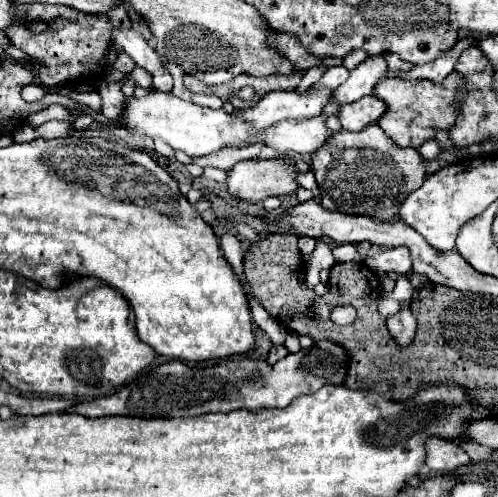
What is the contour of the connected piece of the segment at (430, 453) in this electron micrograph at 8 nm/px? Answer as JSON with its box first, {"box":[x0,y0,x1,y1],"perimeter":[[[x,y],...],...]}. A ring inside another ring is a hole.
{"box":[426,437,470,473],"perimeter":[[[428,437],[426,439],[426,465],[430,471],[444,471],[450,473],[458,465],[468,463],[470,457],[464,453],[464,449],[452,441],[444,441],[440,437]]]}

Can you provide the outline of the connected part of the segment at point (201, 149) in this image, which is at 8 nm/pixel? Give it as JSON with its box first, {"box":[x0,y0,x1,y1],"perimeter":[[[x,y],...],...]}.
{"box":[116,91,254,157],"perimeter":[[[150,91],[144,97],[126,97],[124,109],[122,109],[120,117],[116,119],[116,125],[122,125],[128,131],[138,133],[138,135],[162,139],[172,149],[184,151],[190,157],[210,155],[214,151],[228,147],[228,145],[242,147],[244,141],[254,143],[252,125],[244,123],[242,119],[230,117],[224,109],[200,107],[200,105],[190,103],[190,101],[178,99],[172,93],[160,93],[160,91]]]}

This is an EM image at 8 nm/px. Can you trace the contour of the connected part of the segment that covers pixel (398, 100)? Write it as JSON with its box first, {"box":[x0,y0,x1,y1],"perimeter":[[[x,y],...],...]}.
{"box":[374,71,460,147],"perimeter":[[[454,71],[442,83],[428,79],[400,79],[386,77],[374,87],[374,95],[386,103],[384,115],[378,119],[378,125],[384,133],[400,147],[420,147],[424,141],[432,139],[432,129],[450,129],[456,119],[458,107],[452,107],[454,97],[460,91],[460,75]]]}

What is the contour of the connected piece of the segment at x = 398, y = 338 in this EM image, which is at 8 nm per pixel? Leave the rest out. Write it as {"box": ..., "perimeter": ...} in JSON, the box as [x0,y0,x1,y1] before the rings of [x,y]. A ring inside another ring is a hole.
{"box":[386,309,416,349],"perimeter":[[[402,309],[398,315],[388,317],[386,323],[388,323],[390,335],[394,337],[394,341],[396,341],[396,345],[400,349],[408,347],[414,341],[414,335],[416,335],[416,319],[412,317],[410,309]]]}

